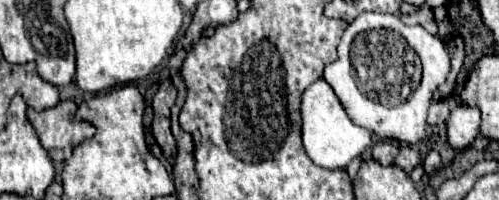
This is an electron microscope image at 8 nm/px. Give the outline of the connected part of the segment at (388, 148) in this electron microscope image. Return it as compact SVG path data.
M379 141L373 147L373 159L379 161L381 165L393 165L397 153L399 153L399 147L391 141Z

